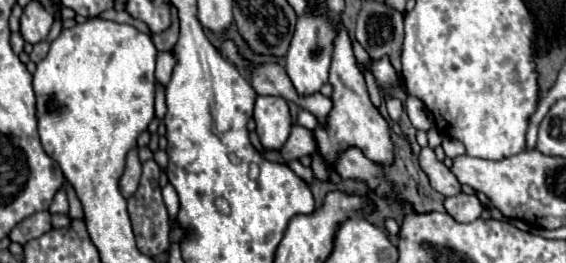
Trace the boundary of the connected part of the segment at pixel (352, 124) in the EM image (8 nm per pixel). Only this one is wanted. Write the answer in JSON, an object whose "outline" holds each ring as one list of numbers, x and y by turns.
{"outline":[[340,25,336,43,334,43,334,57,332,57,332,67,330,67,330,85,334,87,334,95,332,95,332,113,328,117,328,127,316,127,314,129,314,137,316,137,316,145,320,155,332,163,338,155,338,151,356,145,364,151,364,155,374,161,374,163,392,163,394,153,392,153,392,141,388,135,388,123,386,119,378,113,378,109,374,109,370,97,368,97,368,89,366,89,366,81,364,75,358,71,356,67,356,57,352,53,352,45,350,45,350,37,348,31]]}

